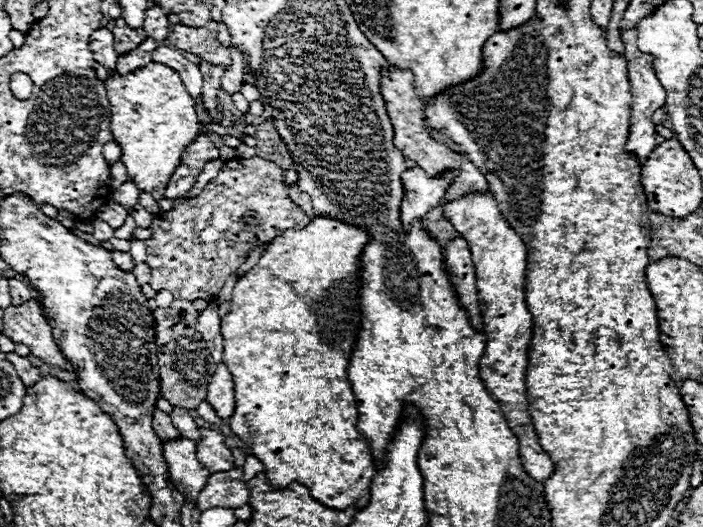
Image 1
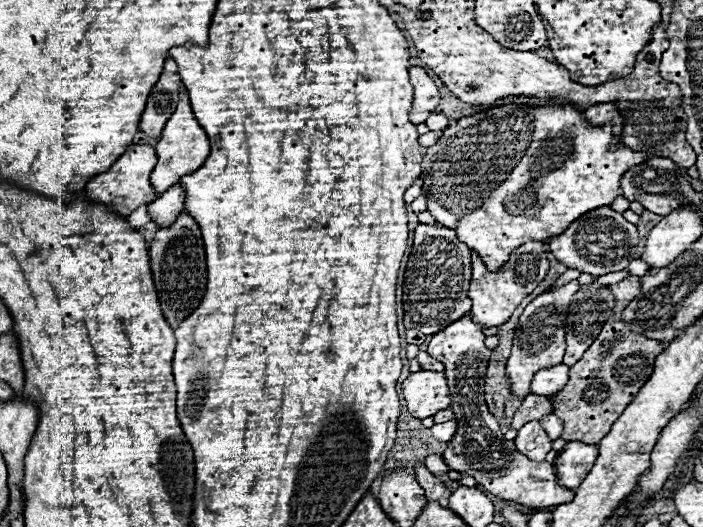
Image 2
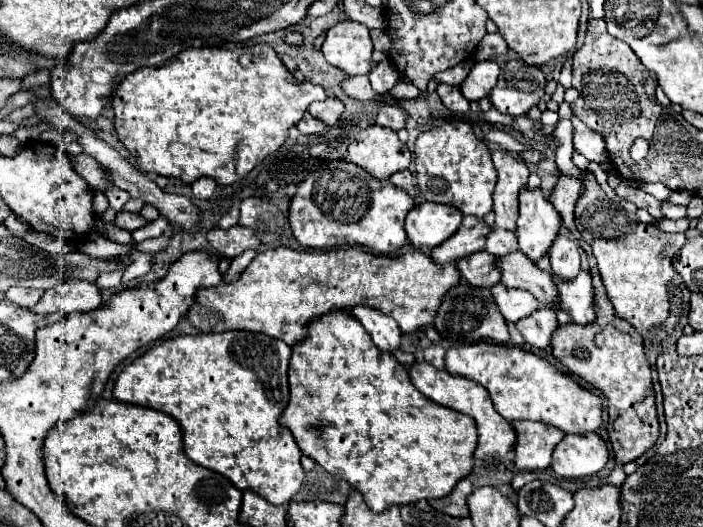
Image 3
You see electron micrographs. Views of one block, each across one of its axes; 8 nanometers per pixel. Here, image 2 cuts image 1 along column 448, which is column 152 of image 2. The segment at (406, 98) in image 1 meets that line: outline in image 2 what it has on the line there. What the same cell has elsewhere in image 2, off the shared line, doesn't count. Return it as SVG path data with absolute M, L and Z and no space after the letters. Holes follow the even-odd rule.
M130 146L112 166L108 172L94 176L88 184L86 184L86 198L104 206L110 206L116 214L120 216L128 216L130 212L134 212L138 206L150 204L156 198L156 192L150 184L150 172L156 166L156 152L150 146Z

